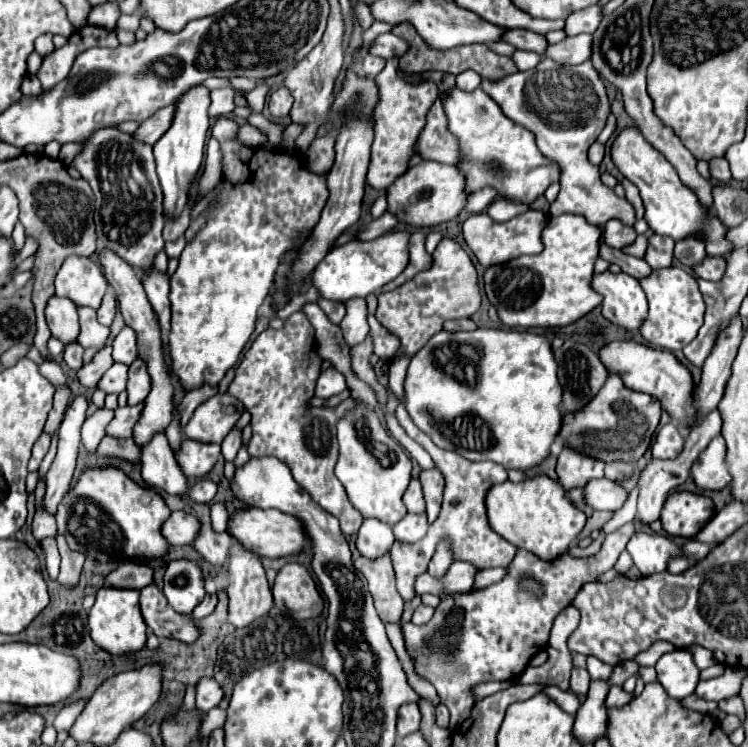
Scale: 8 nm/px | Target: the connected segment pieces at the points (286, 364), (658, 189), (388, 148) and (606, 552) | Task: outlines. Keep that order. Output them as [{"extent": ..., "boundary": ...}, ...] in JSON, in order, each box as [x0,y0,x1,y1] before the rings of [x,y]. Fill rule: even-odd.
[{"extent":[228,311,362,535],"boundary":[[[302,311],[290,315],[286,319],[284,329],[272,329],[268,327],[264,333],[256,337],[252,347],[244,353],[244,359],[236,367],[236,377],[228,387],[228,393],[244,403],[244,407],[252,415],[252,439],[248,443],[248,453],[250,455],[274,455],[280,461],[284,461],[296,483],[300,483],[302,489],[308,491],[314,503],[318,503],[324,511],[330,511],[338,521],[340,529],[344,535],[354,535],[362,525],[362,515],[352,507],[352,503],[346,497],[346,491],[342,483],[334,475],[334,463],[338,457],[338,441],[334,439],[336,435],[336,421],[344,415],[344,411],[352,409],[356,403],[354,399],[346,399],[342,405],[336,409],[324,409],[324,407],[308,407],[308,399],[314,395],[314,381],[320,375],[320,355],[316,353],[314,345],[314,329],[308,323],[306,315]]]},{"extent":[610,127,732,255],"boundary":[[[624,127],[612,147],[610,147],[610,155],[614,165],[618,167],[618,171],[630,179],[638,189],[640,189],[640,197],[644,201],[644,219],[648,223],[648,227],[658,233],[658,235],[668,235],[674,241],[684,239],[692,233],[700,233],[706,239],[706,251],[708,255],[726,255],[732,245],[726,243],[724,235],[726,235],[726,227],[718,221],[716,215],[710,215],[698,201],[698,197],[680,183],[678,173],[674,171],[674,167],[664,159],[664,155],[650,147],[650,143],[646,143],[646,139],[638,133],[636,127]]]},{"extent":[366,57,438,191],"boundary":[[[398,57],[386,59],[384,71],[376,75],[376,83],[380,89],[380,103],[376,105],[376,127],[374,127],[374,143],[372,157],[366,175],[366,183],[376,191],[386,191],[392,181],[408,169],[408,159],[414,155],[412,145],[418,137],[418,131],[426,123],[426,113],[434,99],[438,97],[438,87],[432,81],[408,83],[398,75]]]},{"extent":[402,521,634,731],"boundary":[[[634,521],[622,525],[618,531],[606,535],[602,549],[596,555],[586,559],[576,559],[566,553],[546,561],[520,549],[508,567],[508,575],[500,583],[462,595],[440,595],[440,603],[430,623],[424,623],[422,627],[402,623],[406,651],[414,661],[414,669],[436,687],[438,697],[448,707],[451,731],[468,719],[474,707],[474,697],[470,693],[474,685],[484,681],[514,681],[528,667],[530,659],[546,649],[556,615],[572,603],[586,581],[596,581],[600,573],[614,567],[634,531]],[[526,577],[540,585],[540,595],[524,589],[522,583]]]}]

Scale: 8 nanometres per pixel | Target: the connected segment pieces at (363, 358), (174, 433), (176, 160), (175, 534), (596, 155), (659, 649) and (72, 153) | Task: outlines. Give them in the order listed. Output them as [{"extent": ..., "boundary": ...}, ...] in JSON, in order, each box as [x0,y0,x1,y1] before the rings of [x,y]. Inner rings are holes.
[{"extent":[350,335,386,407],"boundary":[[[368,335],[364,343],[360,343],[360,345],[356,345],[356,347],[350,349],[350,359],[352,359],[352,367],[354,367],[354,371],[358,373],[358,377],[360,377],[362,381],[370,383],[370,385],[376,389],[378,401],[380,401],[382,407],[384,407],[384,403],[386,403],[386,391],[384,391],[382,385],[376,383],[376,375],[374,375],[372,365],[370,365],[370,355],[372,355],[372,353],[374,353],[372,335]]]},{"extent":[166,415,182,447],"boundary":[[[174,415],[174,421],[170,423],[170,427],[166,429],[166,437],[170,441],[172,447],[178,447],[178,443],[182,441],[182,433],[180,433],[180,427],[178,427],[178,417]]]},{"extent":[154,85,210,219],"boundary":[[[204,85],[192,87],[176,101],[174,107],[176,107],[176,113],[174,113],[170,129],[154,145],[158,177],[160,177],[162,191],[164,191],[164,211],[172,219],[176,219],[182,213],[182,209],[186,205],[186,197],[188,197],[186,195],[188,179],[196,175],[196,171],[202,163],[204,143],[206,143],[206,135],[210,129],[210,117],[208,117],[210,89],[206,89]]]},{"extent":[162,511,200,547],"boundary":[[[174,511],[162,525],[162,535],[168,539],[172,547],[192,545],[194,537],[198,537],[198,531],[200,531],[198,517],[188,511]]]},{"extent":[588,141,604,165],"boundary":[[[594,141],[588,149],[588,160],[590,163],[594,163],[594,165],[600,165],[602,157],[604,157],[604,145],[598,143],[598,141]]]},{"extent":[634,641,674,667],"boundary":[[[658,641],[658,643],[652,645],[650,649],[646,649],[644,653],[638,653],[638,655],[634,657],[634,661],[638,663],[638,667],[654,667],[656,661],[658,661],[664,653],[670,653],[670,651],[674,651],[674,647],[672,647],[670,643]]]},{"extent":[58,143,83,166],"boundary":[[[67,143],[60,149],[58,159],[65,165],[69,166],[75,156],[81,152],[83,146],[78,143]]]}]

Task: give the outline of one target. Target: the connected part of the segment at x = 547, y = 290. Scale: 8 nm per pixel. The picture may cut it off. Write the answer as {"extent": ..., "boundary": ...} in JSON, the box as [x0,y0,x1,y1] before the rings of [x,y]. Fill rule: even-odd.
{"extent":[482,215,602,327],"boundary":[[[558,215],[552,217],[542,233],[544,249],[538,255],[522,255],[516,259],[510,259],[500,265],[490,265],[482,279],[484,279],[484,293],[490,301],[490,305],[496,307],[498,317],[508,327],[562,327],[570,325],[588,311],[592,311],[596,305],[600,305],[602,297],[592,291],[590,277],[594,273],[594,261],[598,257],[598,237],[600,229],[596,225],[590,225],[582,215]]]}

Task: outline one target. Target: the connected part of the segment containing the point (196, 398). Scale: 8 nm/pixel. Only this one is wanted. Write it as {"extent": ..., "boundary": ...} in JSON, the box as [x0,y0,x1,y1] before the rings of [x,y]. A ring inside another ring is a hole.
{"extent":[176,387,216,427],"boundary":[[[200,387],[200,389],[194,389],[194,391],[188,391],[184,395],[184,399],[180,401],[180,405],[176,407],[178,411],[178,417],[180,417],[180,427],[186,427],[186,423],[190,421],[194,409],[198,405],[202,405],[206,399],[210,399],[212,395],[216,395],[216,389],[212,387]]]}

